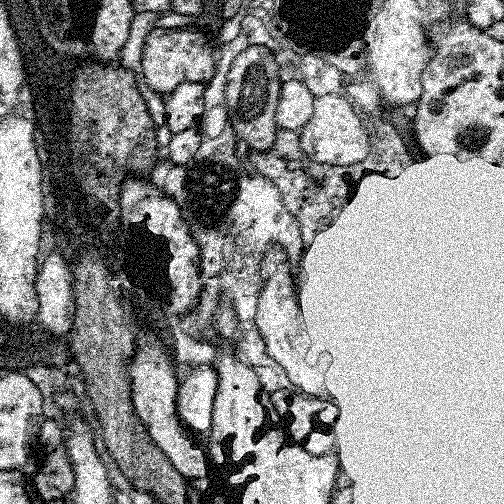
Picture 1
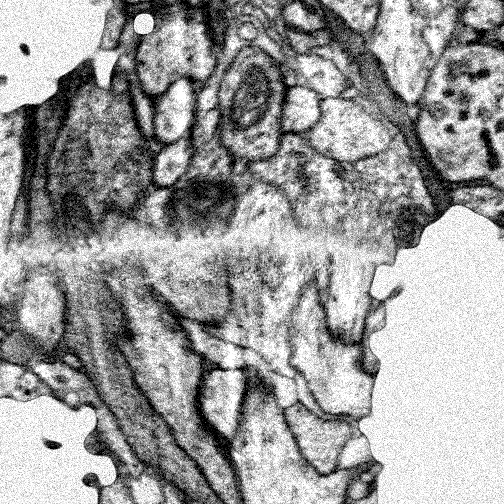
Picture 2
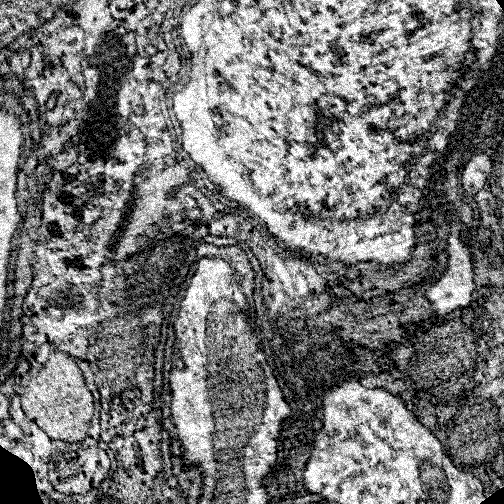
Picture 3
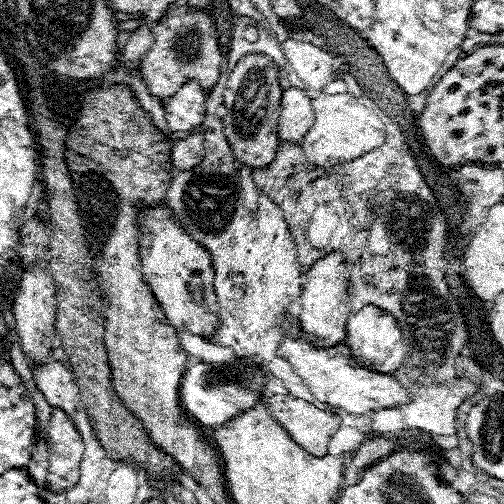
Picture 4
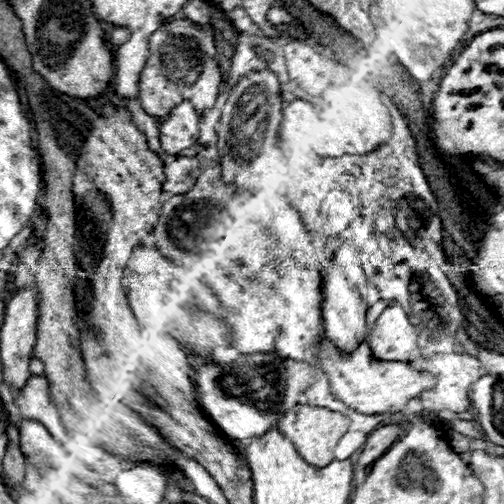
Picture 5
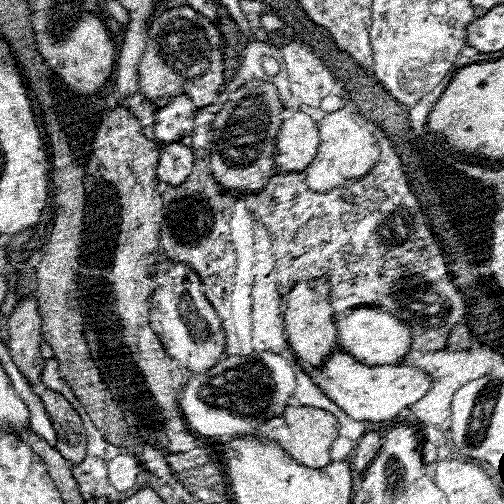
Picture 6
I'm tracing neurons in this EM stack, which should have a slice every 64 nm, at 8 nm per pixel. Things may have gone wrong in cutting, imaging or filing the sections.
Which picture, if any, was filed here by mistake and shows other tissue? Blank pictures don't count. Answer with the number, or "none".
3

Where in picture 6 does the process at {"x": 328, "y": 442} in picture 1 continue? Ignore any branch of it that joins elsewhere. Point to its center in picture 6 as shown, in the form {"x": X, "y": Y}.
{"x": 306, "y": 436}

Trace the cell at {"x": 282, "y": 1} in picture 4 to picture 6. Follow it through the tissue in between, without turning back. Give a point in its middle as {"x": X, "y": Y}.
{"x": 270, "y": 23}

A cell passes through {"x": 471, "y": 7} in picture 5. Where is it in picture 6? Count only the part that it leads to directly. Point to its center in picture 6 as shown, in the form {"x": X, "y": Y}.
{"x": 413, "y": 51}

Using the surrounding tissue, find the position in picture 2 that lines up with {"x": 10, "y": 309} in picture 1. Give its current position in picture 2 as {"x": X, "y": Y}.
{"x": 0, "y": 307}

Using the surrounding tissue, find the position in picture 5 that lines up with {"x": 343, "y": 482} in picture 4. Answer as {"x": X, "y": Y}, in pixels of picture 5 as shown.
{"x": 350, "y": 484}

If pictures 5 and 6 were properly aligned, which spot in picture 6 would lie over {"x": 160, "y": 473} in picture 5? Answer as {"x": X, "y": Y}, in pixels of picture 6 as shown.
{"x": 131, "y": 464}

